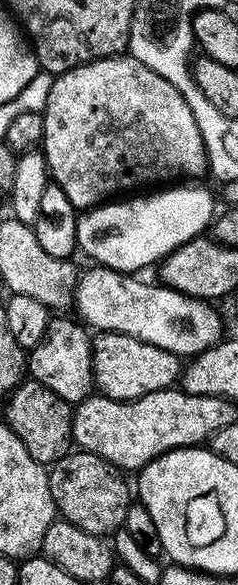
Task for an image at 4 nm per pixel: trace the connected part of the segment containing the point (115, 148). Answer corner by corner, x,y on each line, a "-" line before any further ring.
129,54
100,58
61,72
54,77
41,116
40,152
46,157
49,179
64,190
68,202
79,210
96,208
119,194
141,189
138,188
141,184
198,178
208,168
208,140
203,125
192,114
192,106
184,102
184,94
172,82
160,78
156,70
148,70
144,62

